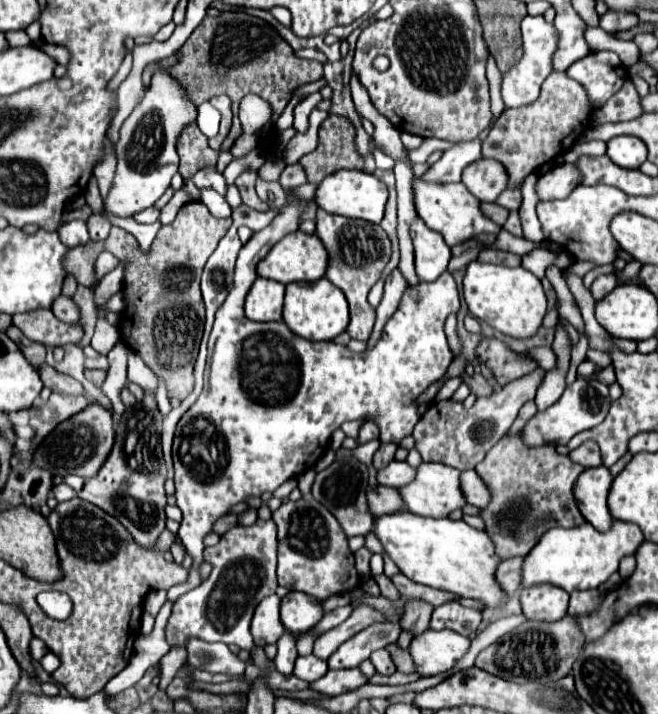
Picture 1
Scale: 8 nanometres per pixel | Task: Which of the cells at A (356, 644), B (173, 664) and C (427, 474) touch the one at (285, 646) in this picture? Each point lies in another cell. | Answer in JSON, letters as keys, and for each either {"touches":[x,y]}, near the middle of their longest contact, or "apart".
{"A":"apart","B":"apart","C":"apart"}

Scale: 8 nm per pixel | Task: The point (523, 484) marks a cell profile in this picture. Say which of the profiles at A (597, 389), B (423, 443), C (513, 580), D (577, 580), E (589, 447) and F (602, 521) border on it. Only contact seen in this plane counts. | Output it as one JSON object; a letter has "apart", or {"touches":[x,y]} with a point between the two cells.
{"A":{"touches":[534,446]},"B":{"touches":[490,449]},"C":{"touches":[513,557]},"D":{"touches":[549,529]},"E":{"touches":[575,462]},"F":{"touches":[574,497]}}

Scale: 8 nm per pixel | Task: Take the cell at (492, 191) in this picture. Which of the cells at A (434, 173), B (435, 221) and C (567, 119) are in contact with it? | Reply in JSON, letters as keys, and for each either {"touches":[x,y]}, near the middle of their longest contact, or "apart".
{"A":{"touches":[466,166]},"B":{"touches":[471,193]},"C":{"touches":[502,165]}}

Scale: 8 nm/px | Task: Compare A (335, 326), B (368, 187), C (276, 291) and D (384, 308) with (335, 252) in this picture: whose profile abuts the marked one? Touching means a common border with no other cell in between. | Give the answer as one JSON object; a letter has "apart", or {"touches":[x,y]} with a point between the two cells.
{"A":{"touches":[344,297]},"B":{"touches":[346,216]},"C":"apart","D":{"touches":[373,325]}}

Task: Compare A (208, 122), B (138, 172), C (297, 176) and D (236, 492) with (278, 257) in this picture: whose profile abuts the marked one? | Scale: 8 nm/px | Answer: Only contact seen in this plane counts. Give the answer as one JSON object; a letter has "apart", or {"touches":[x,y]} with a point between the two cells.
{"A":"apart","B":"apart","C":"apart","D":{"touches":[270,249]}}

